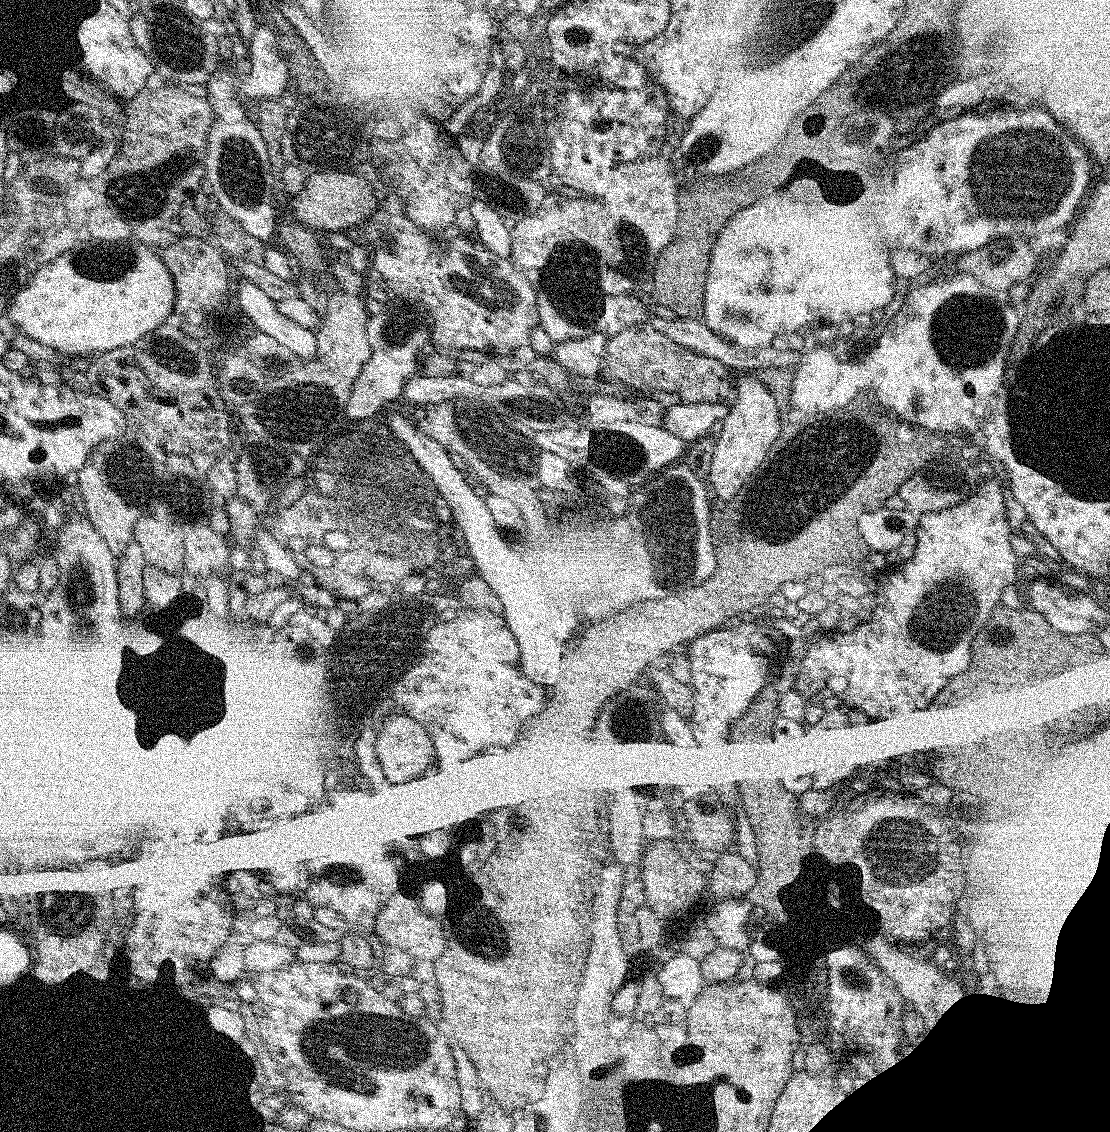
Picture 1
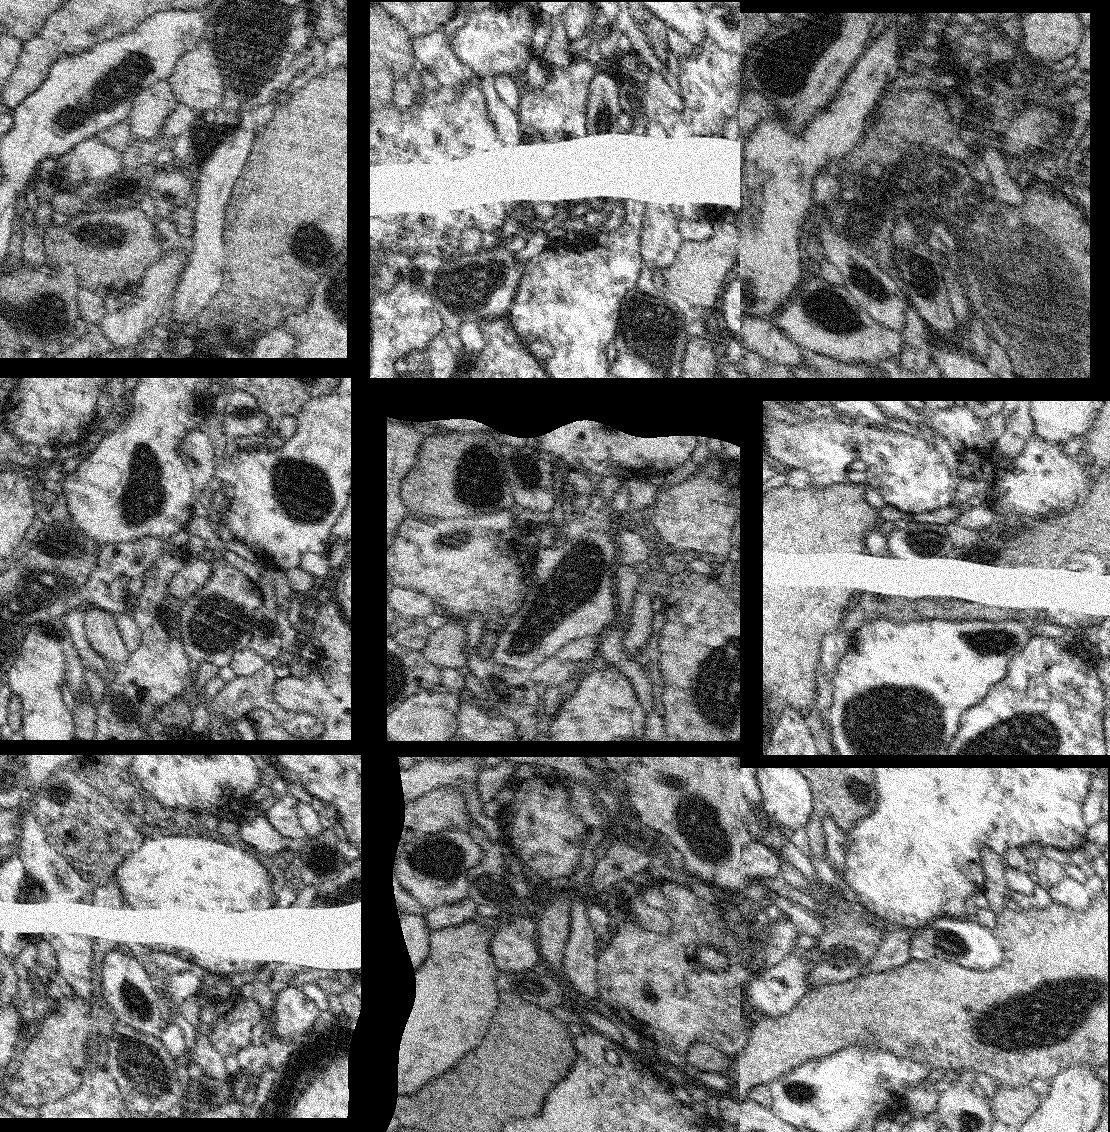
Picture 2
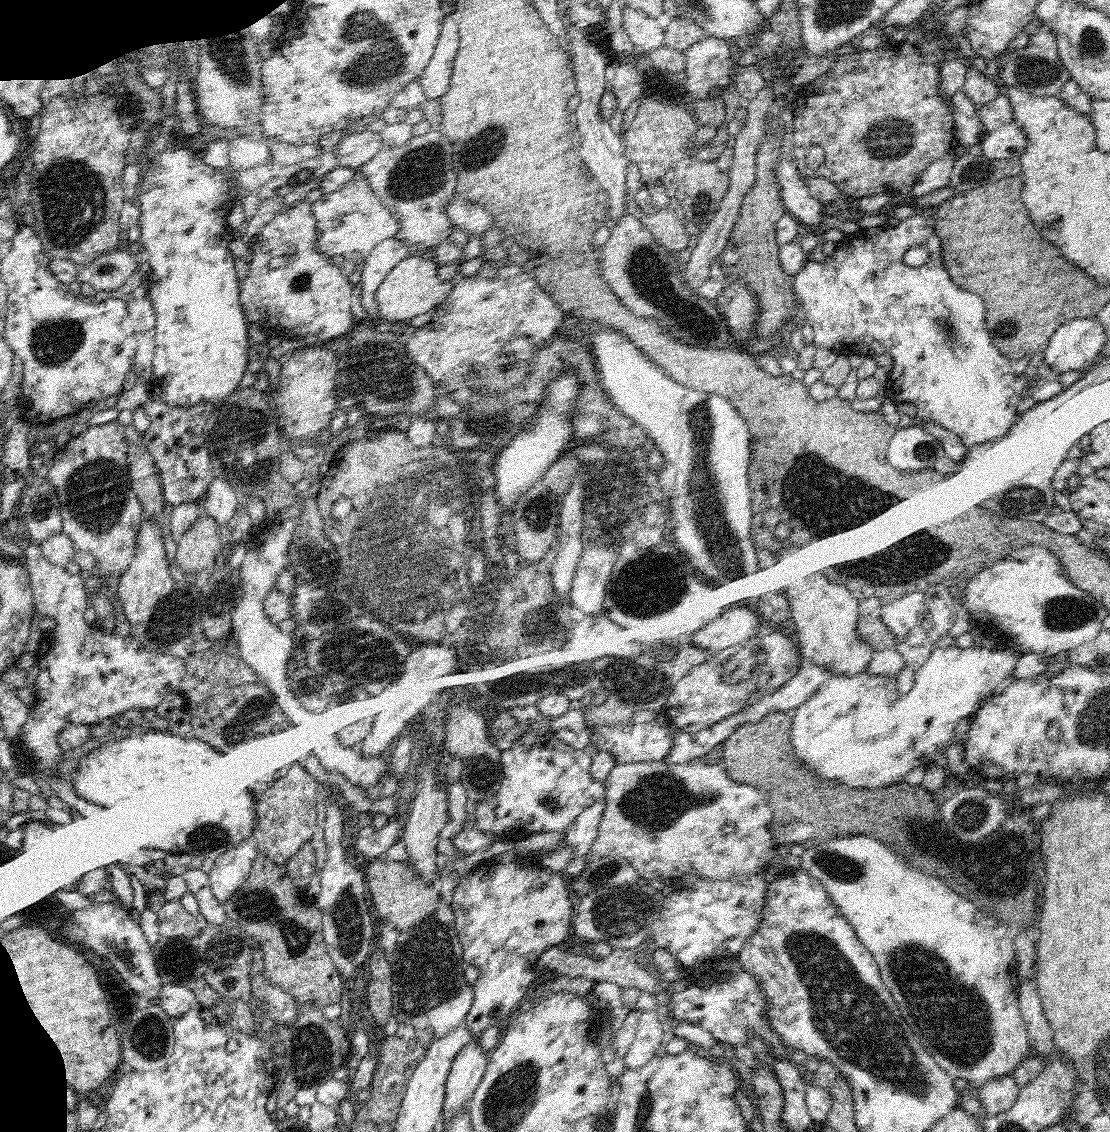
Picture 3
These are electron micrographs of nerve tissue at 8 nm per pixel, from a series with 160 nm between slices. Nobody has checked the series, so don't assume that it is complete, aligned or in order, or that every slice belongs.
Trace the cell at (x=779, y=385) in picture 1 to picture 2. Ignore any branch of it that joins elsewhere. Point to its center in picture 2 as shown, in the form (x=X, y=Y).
(x=1011, y=1105)

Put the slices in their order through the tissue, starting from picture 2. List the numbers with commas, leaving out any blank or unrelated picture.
2, 3, 1

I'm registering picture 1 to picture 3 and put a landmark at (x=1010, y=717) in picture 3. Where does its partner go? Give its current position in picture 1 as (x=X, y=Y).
(x=904, y=209)

